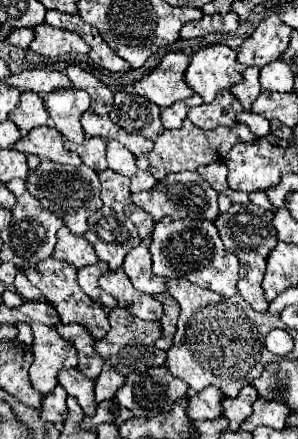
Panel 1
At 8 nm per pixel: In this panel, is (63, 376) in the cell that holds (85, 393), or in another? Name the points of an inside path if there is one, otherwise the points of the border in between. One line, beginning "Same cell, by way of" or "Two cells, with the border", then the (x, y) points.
Same cell, by way of (71, 389)

